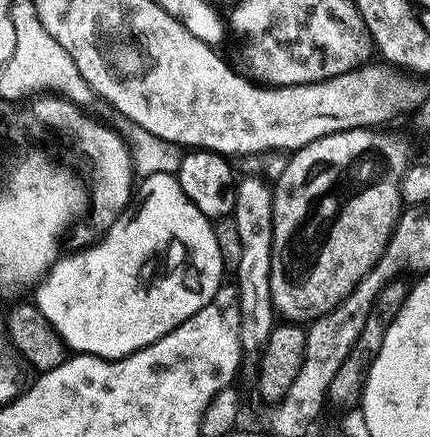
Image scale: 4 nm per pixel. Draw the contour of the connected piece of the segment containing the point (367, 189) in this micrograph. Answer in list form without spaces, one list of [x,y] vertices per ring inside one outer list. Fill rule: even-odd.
[[[368,128],[361,130],[343,130],[338,131],[336,134],[325,135],[311,143],[307,146],[303,146],[301,149],[294,151],[290,155],[291,158],[287,162],[287,167],[279,174],[279,179],[273,182],[273,193],[271,196],[271,207],[273,208],[273,242],[271,244],[271,275],[269,276],[269,288],[271,289],[271,303],[275,306],[275,313],[280,319],[286,320],[291,324],[310,324],[315,321],[316,318],[325,316],[333,308],[337,308],[346,300],[352,292],[357,288],[357,284],[361,284],[361,280],[367,273],[377,264],[378,258],[375,256],[375,246],[381,246],[386,250],[386,246],[383,244],[383,238],[388,241],[391,239],[391,234],[395,231],[395,226],[399,223],[399,215],[403,213],[405,209],[405,203],[403,201],[403,178],[407,174],[409,169],[409,161],[407,162],[407,150],[403,147],[403,142],[399,138],[394,138],[391,134],[382,134],[384,131],[379,128]]]

